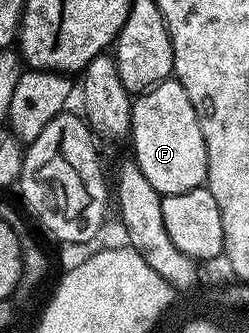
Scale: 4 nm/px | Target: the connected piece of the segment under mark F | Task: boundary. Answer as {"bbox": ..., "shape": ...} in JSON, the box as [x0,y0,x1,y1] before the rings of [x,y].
{"bbox":[130,80,207,196],"shape":[[[162,80],[132,103],[130,144],[135,151],[134,164],[145,178],[149,178],[160,196],[185,194],[204,187],[207,179],[205,138],[193,102],[189,102],[189,94],[185,94],[185,86],[181,86],[178,80]]]}

